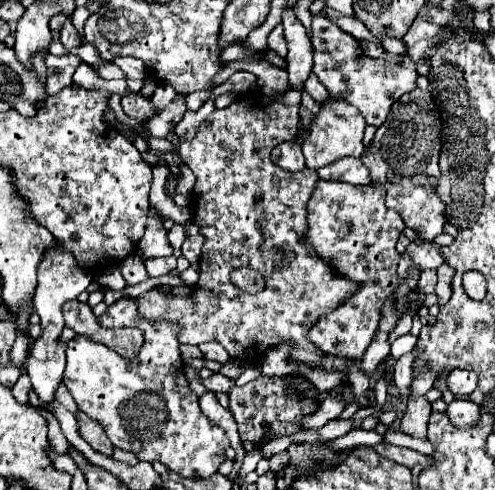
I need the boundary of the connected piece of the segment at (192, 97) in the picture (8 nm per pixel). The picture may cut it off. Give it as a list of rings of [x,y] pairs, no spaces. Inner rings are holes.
[[[195,91],[195,93],[189,93],[187,99],[185,99],[185,105],[187,105],[187,111],[197,111],[207,99],[209,99],[209,91]]]

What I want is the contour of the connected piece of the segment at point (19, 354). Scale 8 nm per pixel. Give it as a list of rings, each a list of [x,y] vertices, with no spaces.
[[[17,331],[17,341],[15,341],[13,349],[11,349],[11,359],[13,359],[13,363],[15,363],[19,369],[23,369],[23,363],[27,361],[29,345],[31,345],[29,337],[25,337],[21,331]]]

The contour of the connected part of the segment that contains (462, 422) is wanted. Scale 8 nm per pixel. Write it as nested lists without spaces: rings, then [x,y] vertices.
[[[455,399],[447,407],[447,415],[453,425],[459,427],[471,427],[479,421],[479,405],[465,399]]]

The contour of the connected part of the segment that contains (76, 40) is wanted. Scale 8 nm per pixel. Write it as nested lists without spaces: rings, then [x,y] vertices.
[[[67,17],[61,33],[59,33],[59,41],[67,47],[67,49],[73,49],[73,47],[79,47],[81,41],[83,41],[83,35],[73,27],[71,23],[71,17]]]

